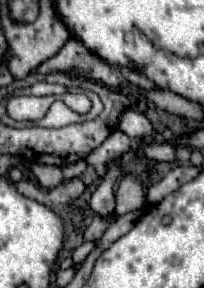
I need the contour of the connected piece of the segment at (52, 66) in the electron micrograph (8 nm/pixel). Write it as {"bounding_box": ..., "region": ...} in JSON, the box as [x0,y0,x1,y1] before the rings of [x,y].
{"bounding_box":[37,39,121,87],"region":[[[71,39],[55,57],[45,61],[37,71],[39,73],[69,71],[71,75],[95,79],[109,87],[121,87],[121,79],[117,77],[117,67],[97,57],[83,43],[77,43],[77,39]]]}

